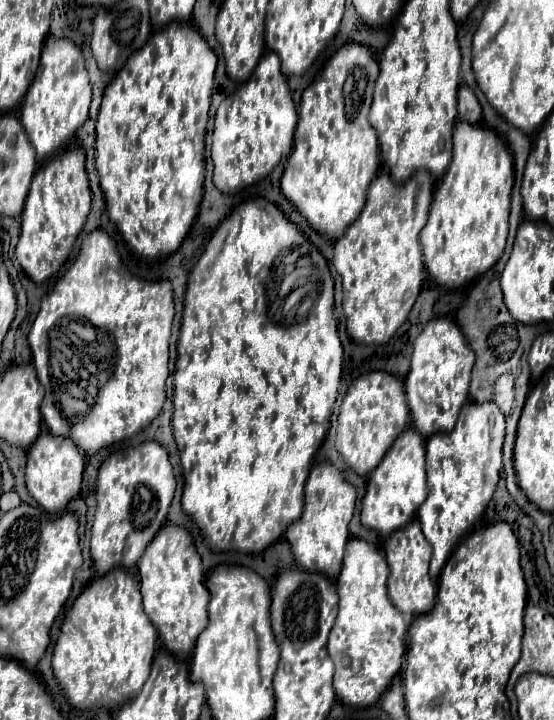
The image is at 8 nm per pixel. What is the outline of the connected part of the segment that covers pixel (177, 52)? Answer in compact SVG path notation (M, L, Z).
M170 24L162 32L152 34L148 44L144 48L140 48L140 52L134 52L128 58L128 64L124 64L124 68L108 84L108 88L102 96L100 112L96 118L96 170L100 176L100 186L106 196L108 216L122 232L122 238L128 242L131 252L137 254L138 257L158 258L158 256L168 256L174 250L178 250L178 246L182 244L184 236L188 234L188 230L196 218L196 212L198 212L198 206L202 200L202 184L204 184L204 136L206 136L208 108L210 108L210 96L212 96L212 84L214 84L214 70L216 70L216 56L210 50L210 46L206 44L206 40L198 34L198 30L192 28L190 24L182 24L182 26Z

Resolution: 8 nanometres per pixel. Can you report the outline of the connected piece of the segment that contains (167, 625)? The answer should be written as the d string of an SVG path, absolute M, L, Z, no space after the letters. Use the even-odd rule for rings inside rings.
M164 524L156 534L156 540L148 544L138 564L138 576L142 586L142 600L146 616L158 630L162 644L174 652L180 660L186 660L192 652L196 638L208 624L210 596L204 586L202 560L194 548L194 542L186 528L178 524Z

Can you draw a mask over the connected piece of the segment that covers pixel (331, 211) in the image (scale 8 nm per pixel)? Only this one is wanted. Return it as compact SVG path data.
M348 42L330 58L324 72L304 90L294 148L280 188L308 224L330 238L340 238L364 208L366 190L380 170L376 130L368 122L378 62L364 44Z

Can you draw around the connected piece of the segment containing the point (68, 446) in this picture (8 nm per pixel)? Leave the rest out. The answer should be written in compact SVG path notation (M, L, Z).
M42 432L34 444L26 452L28 462L26 462L26 486L32 498L48 512L58 512L64 510L70 498L78 496L80 484L82 484L82 472L84 472L84 462L86 456L80 454L80 448L72 444L68 438L52 436Z

